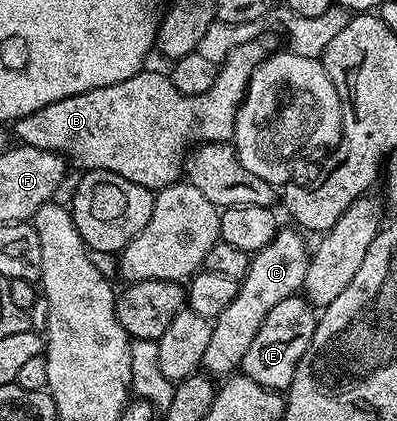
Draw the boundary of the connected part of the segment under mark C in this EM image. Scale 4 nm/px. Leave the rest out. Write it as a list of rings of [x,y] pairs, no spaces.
[[[280,228],[272,241],[251,257],[251,266],[239,282],[233,303],[229,303],[229,307],[225,307],[225,311],[214,318],[202,364],[202,368],[212,378],[226,379],[232,376],[242,366],[245,351],[249,351],[249,343],[253,343],[257,331],[261,331],[265,315],[269,315],[269,311],[273,311],[281,299],[289,299],[302,290],[309,260],[309,245],[303,242],[304,234],[298,228],[290,228]]]

